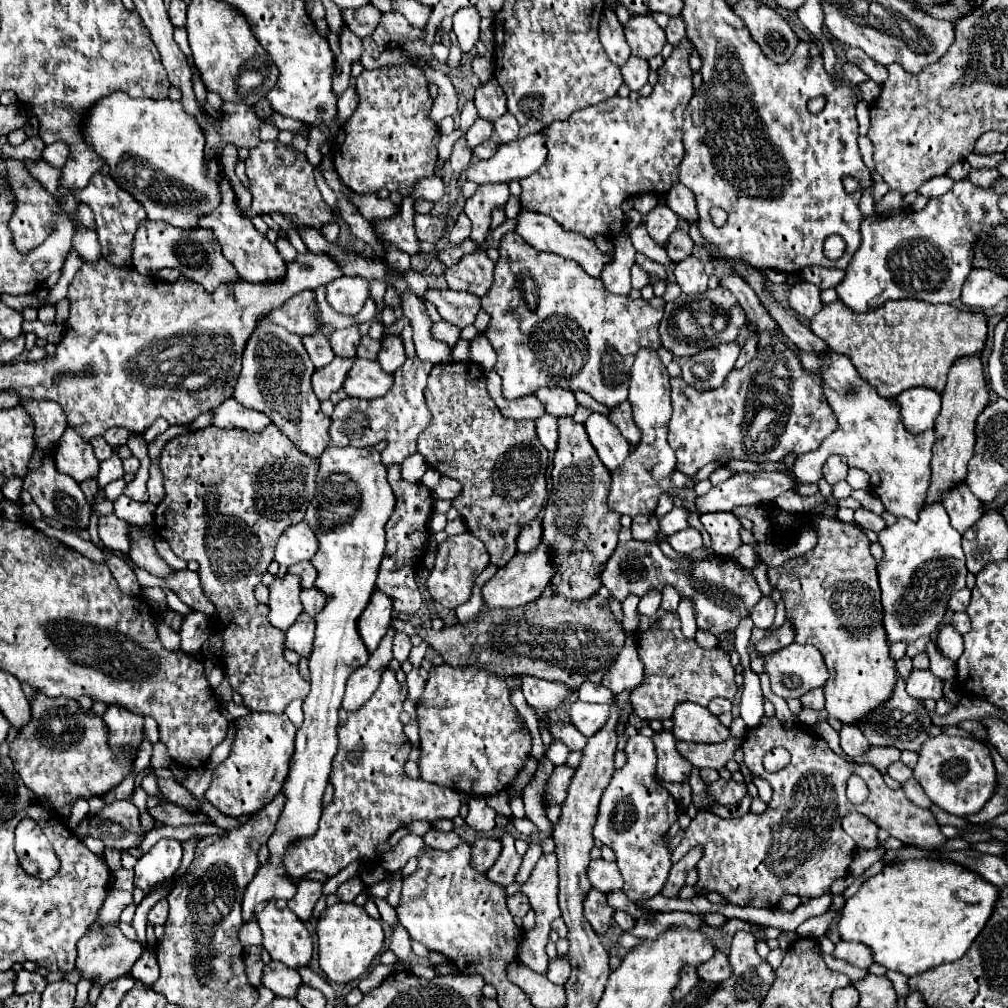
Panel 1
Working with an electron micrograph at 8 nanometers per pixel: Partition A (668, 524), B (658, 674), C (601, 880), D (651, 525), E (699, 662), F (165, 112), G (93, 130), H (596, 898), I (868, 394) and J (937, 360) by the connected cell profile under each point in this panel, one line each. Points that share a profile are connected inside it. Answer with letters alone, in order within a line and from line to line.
A
B E
C
D
F G
H
I
J

